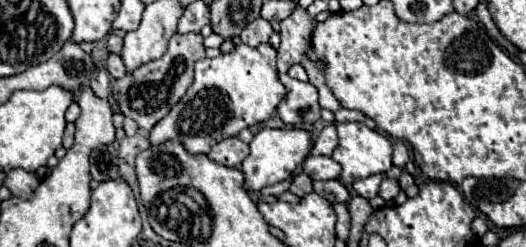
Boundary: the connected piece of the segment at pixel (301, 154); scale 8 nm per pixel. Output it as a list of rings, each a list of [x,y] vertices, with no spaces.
[[[261,128],[253,136],[253,140],[249,142],[249,156],[239,166],[239,170],[245,176],[243,188],[245,190],[261,190],[269,184],[277,184],[277,182],[287,180],[295,172],[295,168],[301,166],[303,160],[309,156],[311,146],[313,146],[313,140],[311,140],[309,132],[305,132],[305,130],[297,130],[297,128],[283,128],[283,130]]]

